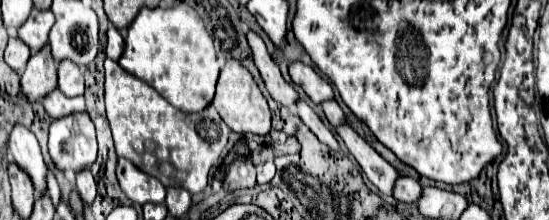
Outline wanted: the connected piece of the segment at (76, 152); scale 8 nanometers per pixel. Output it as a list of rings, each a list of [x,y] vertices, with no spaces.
[[[87,113],[55,119],[49,127],[49,155],[57,169],[79,173],[97,159],[95,127]]]

